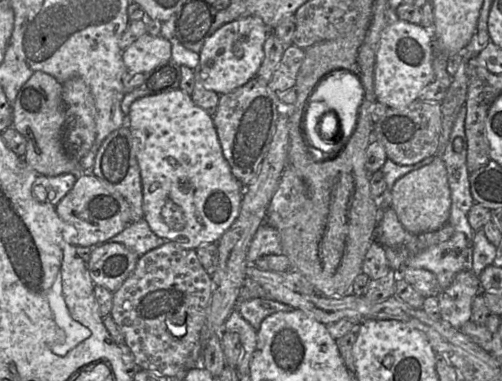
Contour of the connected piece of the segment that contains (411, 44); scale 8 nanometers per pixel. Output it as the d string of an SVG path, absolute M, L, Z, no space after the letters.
M392 17L381 32L375 62L374 94L376 101L389 108L404 108L420 99L434 78L434 38L431 30Z

